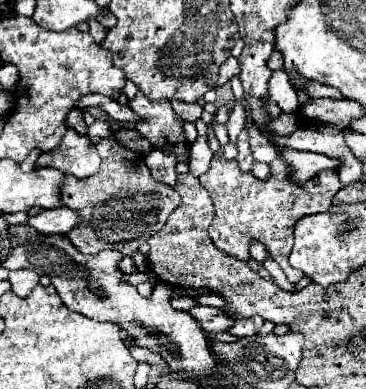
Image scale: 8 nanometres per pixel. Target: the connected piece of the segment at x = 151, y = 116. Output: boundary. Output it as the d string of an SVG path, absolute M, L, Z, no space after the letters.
M138 92L138 96L128 104L138 116L142 116L142 122L136 124L136 130L150 140L154 148L162 146L164 150L174 150L178 154L178 160L188 160L190 144L184 138L182 120L174 114L170 102L158 100L152 102L144 94Z

